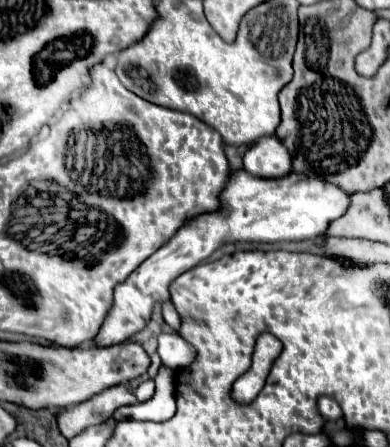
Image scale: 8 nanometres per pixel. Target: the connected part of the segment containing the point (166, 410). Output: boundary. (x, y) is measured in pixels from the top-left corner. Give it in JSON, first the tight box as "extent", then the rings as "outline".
{"extent":[114,365,176,421],"outline":[[[162,365],[155,381],[155,393],[152,399],[114,411],[116,419],[140,419],[140,421],[168,421],[176,411],[174,372]]]}

